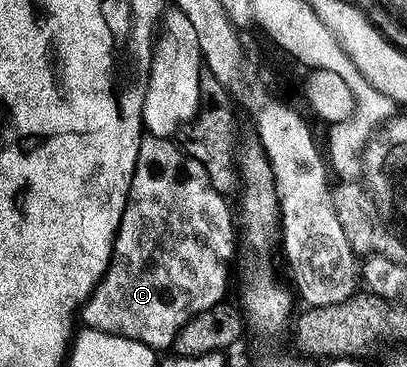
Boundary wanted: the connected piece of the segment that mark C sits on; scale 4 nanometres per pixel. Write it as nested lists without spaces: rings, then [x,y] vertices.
[[[145,134],[140,140],[138,149],[138,161],[132,174],[132,184],[128,190],[128,200],[126,209],[122,213],[120,228],[116,230],[116,240],[112,246],[112,256],[108,262],[106,273],[101,277],[100,283],[92,290],[92,296],[85,301],[82,308],[82,321],[84,327],[93,327],[102,333],[114,333],[134,341],[142,341],[142,345],[150,345],[154,349],[171,348],[172,342],[176,339],[176,334],[186,325],[188,321],[198,313],[210,309],[214,304],[221,302],[225,298],[224,290],[228,287],[228,266],[232,263],[232,254],[236,251],[236,239],[238,243],[238,227],[234,222],[234,211],[228,208],[229,200],[214,189],[210,183],[210,177],[206,169],[194,157],[188,155],[183,146],[180,147],[172,139],[159,139],[150,134]]]

